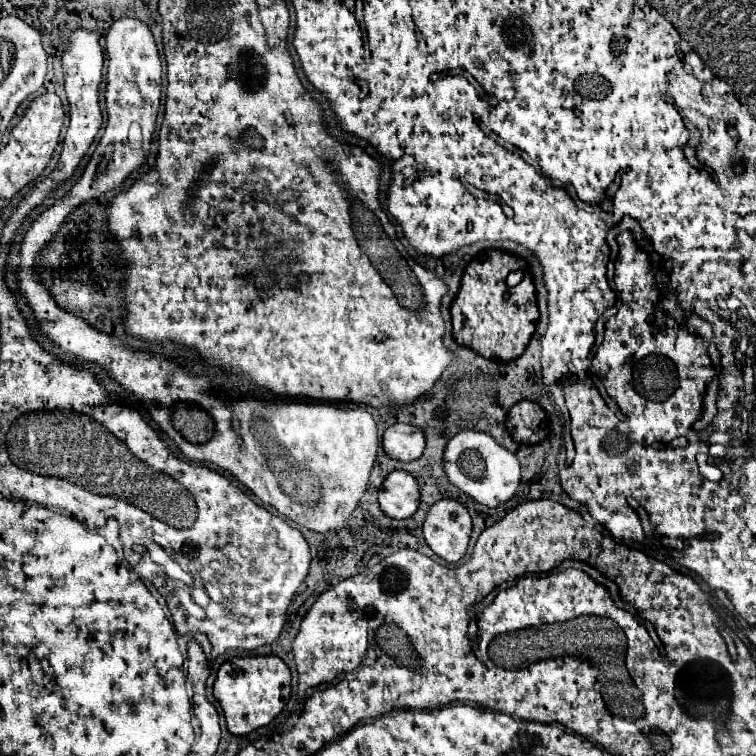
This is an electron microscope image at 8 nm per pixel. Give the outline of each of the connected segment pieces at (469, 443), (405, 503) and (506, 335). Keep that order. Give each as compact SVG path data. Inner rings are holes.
M459 431L445 449L445 473L449 481L463 493L487 507L497 507L517 493L521 483L521 463L515 453L493 441L491 435L483 431Z
M393 471L379 491L379 505L387 517L409 519L419 507L421 487L407 471Z
M485 249L475 255L463 273L461 289L451 305L451 317L453 337L461 345L475 349L487 359L517 359L525 351L539 321L535 283L529 263L501 249ZM515 269L525 269L525 277L519 285L509 287L505 279Z

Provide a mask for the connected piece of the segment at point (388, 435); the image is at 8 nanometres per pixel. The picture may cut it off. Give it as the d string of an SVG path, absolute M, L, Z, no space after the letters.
M395 423L383 435L383 449L397 461L415 461L425 451L425 433L415 425Z

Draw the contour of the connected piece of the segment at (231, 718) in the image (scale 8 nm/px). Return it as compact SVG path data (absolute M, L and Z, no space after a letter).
M275 655L233 657L219 667L213 695L221 703L229 733L247 735L269 725L283 711L291 697L291 673L289 667Z

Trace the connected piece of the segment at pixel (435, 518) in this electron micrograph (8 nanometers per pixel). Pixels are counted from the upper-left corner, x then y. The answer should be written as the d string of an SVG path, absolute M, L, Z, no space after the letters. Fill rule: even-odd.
M443 499L429 509L423 535L435 555L447 563L457 563L469 545L471 515L459 501Z

